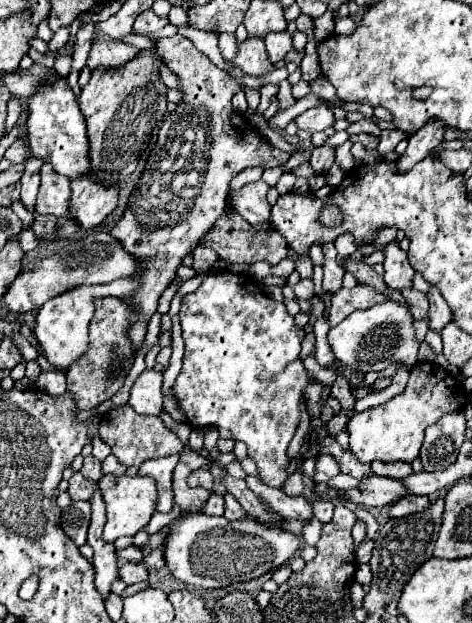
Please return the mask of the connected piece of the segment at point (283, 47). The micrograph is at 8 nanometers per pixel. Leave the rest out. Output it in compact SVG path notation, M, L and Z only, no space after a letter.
M280 32L280 34L268 34L264 38L266 42L266 50L268 50L268 58L276 64L280 60L284 60L284 56L292 50L292 36L288 32Z

